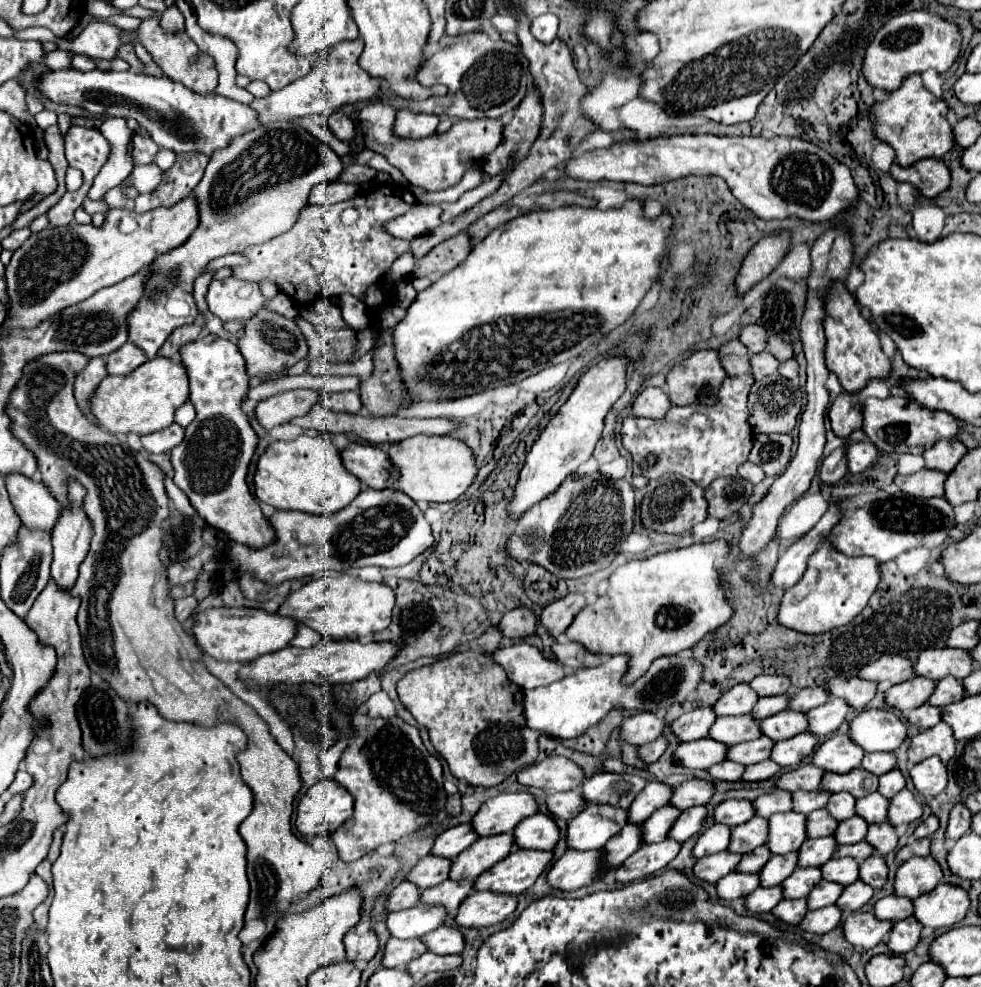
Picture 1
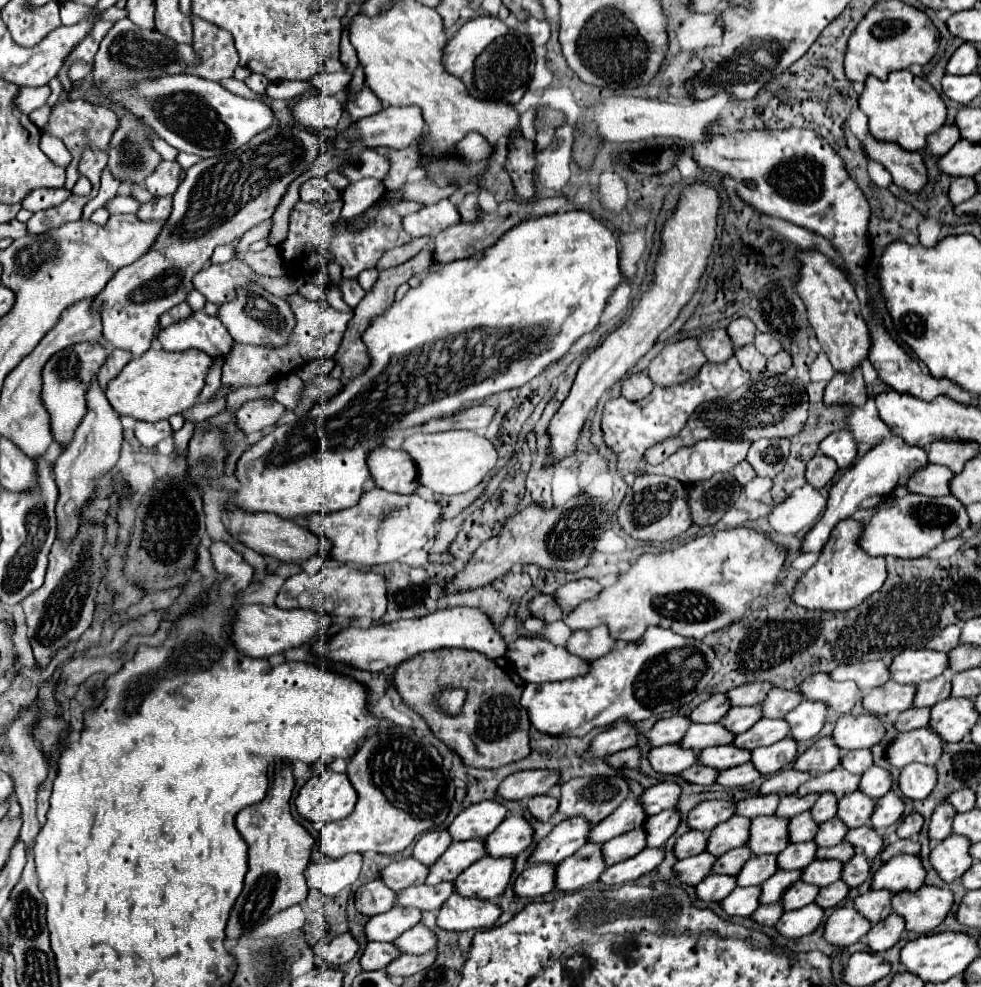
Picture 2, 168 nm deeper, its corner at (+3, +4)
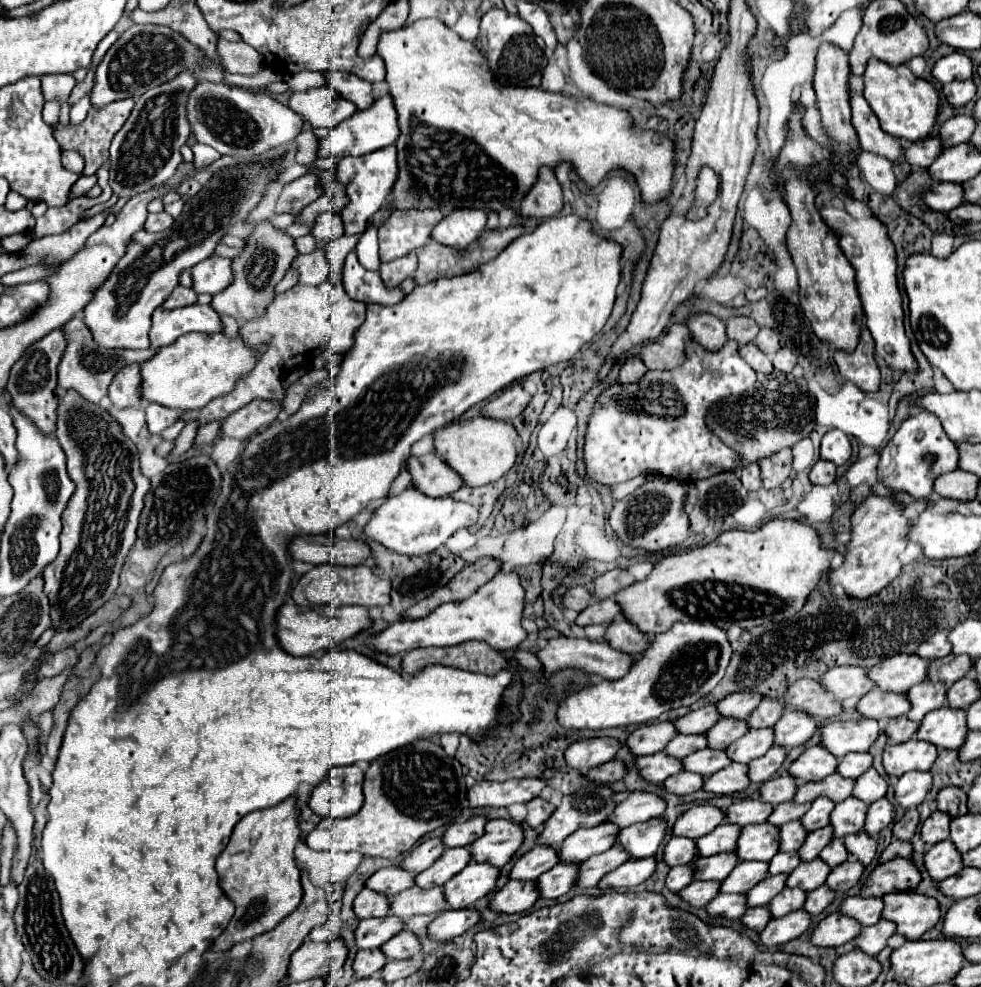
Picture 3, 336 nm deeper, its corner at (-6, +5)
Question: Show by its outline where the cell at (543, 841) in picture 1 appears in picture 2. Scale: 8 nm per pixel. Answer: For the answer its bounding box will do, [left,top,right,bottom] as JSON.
[483,814,533,858]

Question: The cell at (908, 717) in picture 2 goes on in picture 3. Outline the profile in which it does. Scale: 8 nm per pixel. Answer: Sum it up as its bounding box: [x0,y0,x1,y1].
[884,717,920,743]

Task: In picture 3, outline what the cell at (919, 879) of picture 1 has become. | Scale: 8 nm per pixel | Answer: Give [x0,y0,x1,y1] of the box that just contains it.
[862,857,922,897]

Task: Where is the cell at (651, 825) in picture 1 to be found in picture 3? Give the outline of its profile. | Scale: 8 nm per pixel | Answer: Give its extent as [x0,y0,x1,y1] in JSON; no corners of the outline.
[578,847,630,889]

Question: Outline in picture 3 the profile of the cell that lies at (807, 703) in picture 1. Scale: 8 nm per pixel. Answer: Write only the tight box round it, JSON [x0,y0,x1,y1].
[748,697,786,729]

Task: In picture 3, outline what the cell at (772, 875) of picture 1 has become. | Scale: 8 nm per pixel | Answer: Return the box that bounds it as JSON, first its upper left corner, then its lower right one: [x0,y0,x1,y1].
[722,861,768,893]

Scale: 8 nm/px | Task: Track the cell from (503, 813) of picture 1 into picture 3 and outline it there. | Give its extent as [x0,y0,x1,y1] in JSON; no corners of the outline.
[442,815,488,847]

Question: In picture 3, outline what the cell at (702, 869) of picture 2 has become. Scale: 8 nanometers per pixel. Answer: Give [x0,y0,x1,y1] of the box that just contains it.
[666,865,694,891]

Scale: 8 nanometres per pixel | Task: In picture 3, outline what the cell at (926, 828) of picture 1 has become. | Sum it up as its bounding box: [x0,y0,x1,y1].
[892,809,920,841]

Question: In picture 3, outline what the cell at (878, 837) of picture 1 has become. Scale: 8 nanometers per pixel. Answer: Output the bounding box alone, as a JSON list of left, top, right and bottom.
[844,831,878,865]

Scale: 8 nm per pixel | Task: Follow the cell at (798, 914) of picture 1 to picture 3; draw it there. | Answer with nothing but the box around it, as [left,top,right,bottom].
[740,905,772,931]

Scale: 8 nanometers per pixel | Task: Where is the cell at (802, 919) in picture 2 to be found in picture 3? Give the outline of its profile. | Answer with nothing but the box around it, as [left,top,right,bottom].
[760,909,812,947]

